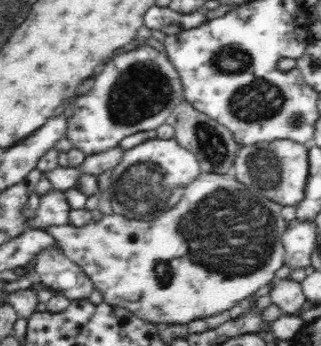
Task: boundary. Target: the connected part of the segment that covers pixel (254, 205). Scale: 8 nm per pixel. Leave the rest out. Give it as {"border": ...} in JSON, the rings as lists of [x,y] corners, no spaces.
{"border":[[[204,172],[198,174],[196,178],[185,186],[183,195],[180,200],[170,209],[163,212],[154,220],[146,220],[145,218],[129,219],[118,213],[103,215],[99,221],[87,222],[84,226],[72,226],[70,224],[64,226],[48,226],[44,231],[50,233],[63,253],[78,266],[84,270],[84,273],[92,281],[94,289],[98,289],[103,297],[103,302],[114,307],[128,309],[134,313],[136,317],[142,318],[142,321],[148,321],[154,325],[188,325],[190,322],[206,317],[212,317],[224,311],[234,308],[238,302],[252,297],[260,288],[275,282],[276,271],[284,266],[284,245],[282,240],[282,232],[287,228],[287,222],[284,220],[280,211],[282,206],[274,202],[272,199],[262,196],[258,192],[254,192],[246,188],[233,174],[214,174],[213,172]]]}

